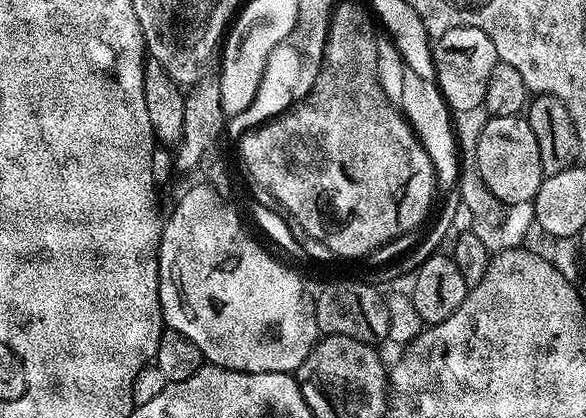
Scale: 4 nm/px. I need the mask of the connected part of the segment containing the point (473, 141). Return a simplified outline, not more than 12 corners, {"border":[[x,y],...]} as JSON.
{"border":[[460,110],[458,192],[471,231],[491,254],[517,250],[535,222],[532,203],[504,204],[486,189],[476,161],[489,118]]}

